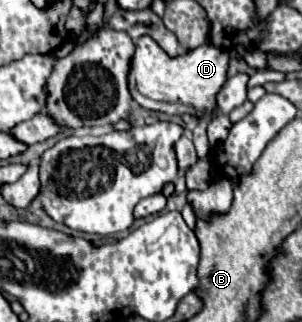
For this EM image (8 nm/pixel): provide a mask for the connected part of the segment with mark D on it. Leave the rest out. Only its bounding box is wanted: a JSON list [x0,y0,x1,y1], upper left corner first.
[130,36,228,158]

